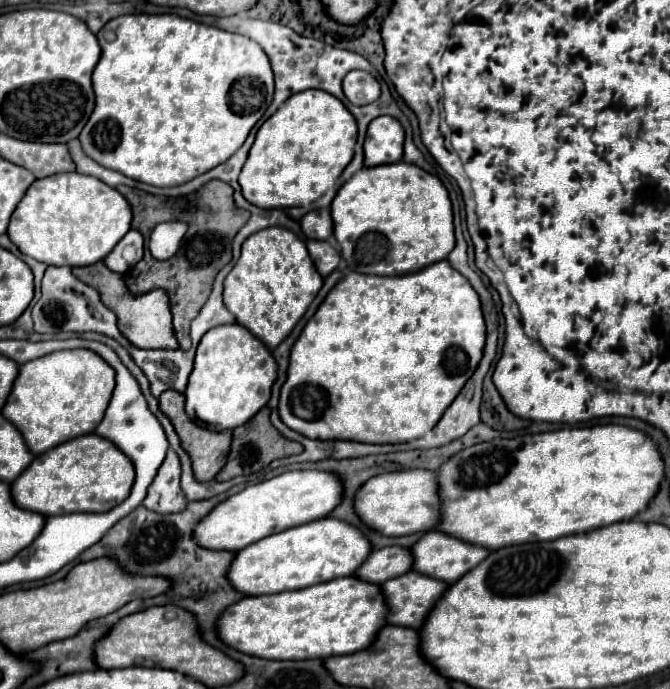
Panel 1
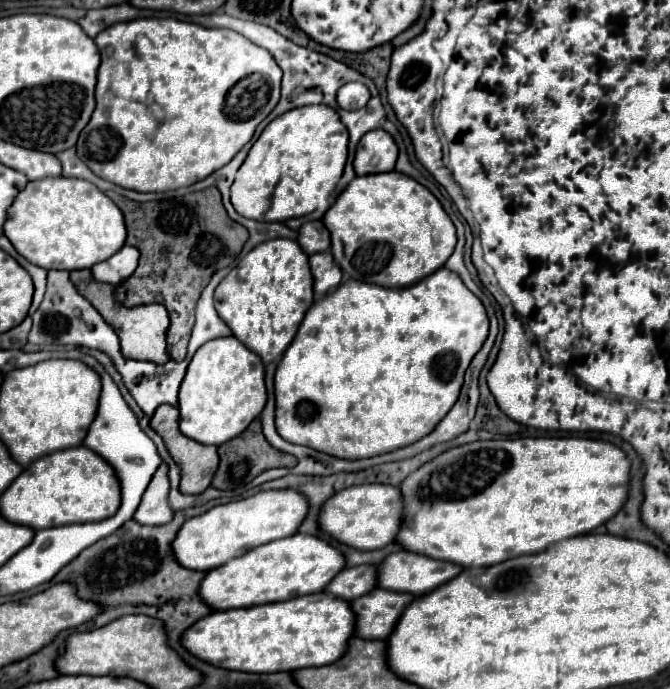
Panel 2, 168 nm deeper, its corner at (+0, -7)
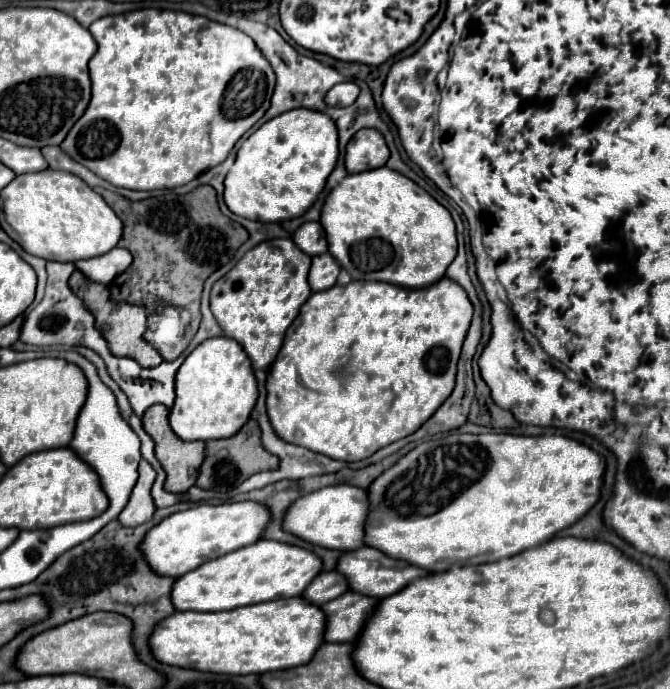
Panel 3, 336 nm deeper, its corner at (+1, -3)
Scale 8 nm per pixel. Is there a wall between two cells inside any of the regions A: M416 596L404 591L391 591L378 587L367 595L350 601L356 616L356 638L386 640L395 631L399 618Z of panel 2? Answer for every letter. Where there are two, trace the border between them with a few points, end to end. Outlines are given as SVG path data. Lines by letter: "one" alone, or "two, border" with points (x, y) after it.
A: one

